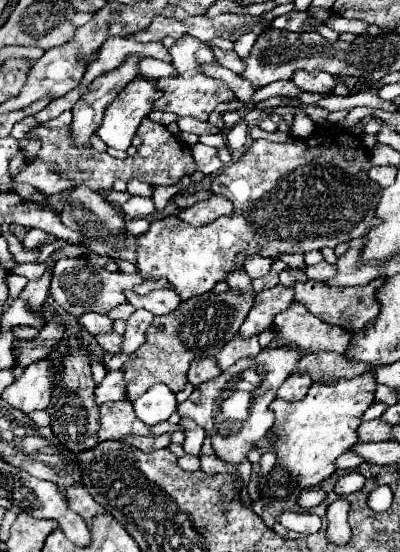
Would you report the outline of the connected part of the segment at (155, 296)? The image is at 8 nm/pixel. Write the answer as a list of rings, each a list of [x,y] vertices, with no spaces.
[[[156,289],[156,291],[150,291],[148,295],[138,295],[136,291],[126,291],[126,297],[128,297],[126,301],[132,307],[142,307],[154,315],[170,313],[180,303],[180,297],[176,297],[174,289]]]

